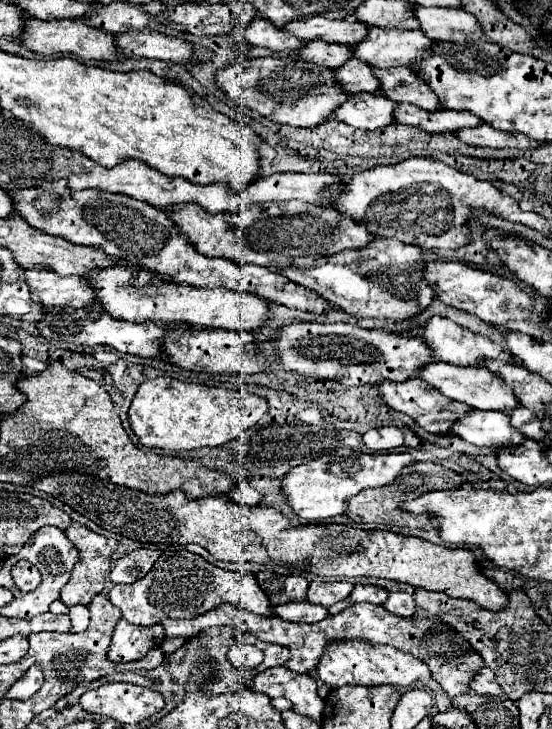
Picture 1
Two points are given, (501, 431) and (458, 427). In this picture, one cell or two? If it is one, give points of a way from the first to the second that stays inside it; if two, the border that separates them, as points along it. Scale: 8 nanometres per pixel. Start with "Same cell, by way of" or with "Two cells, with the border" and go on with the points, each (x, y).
Same cell, by way of (486, 434)

